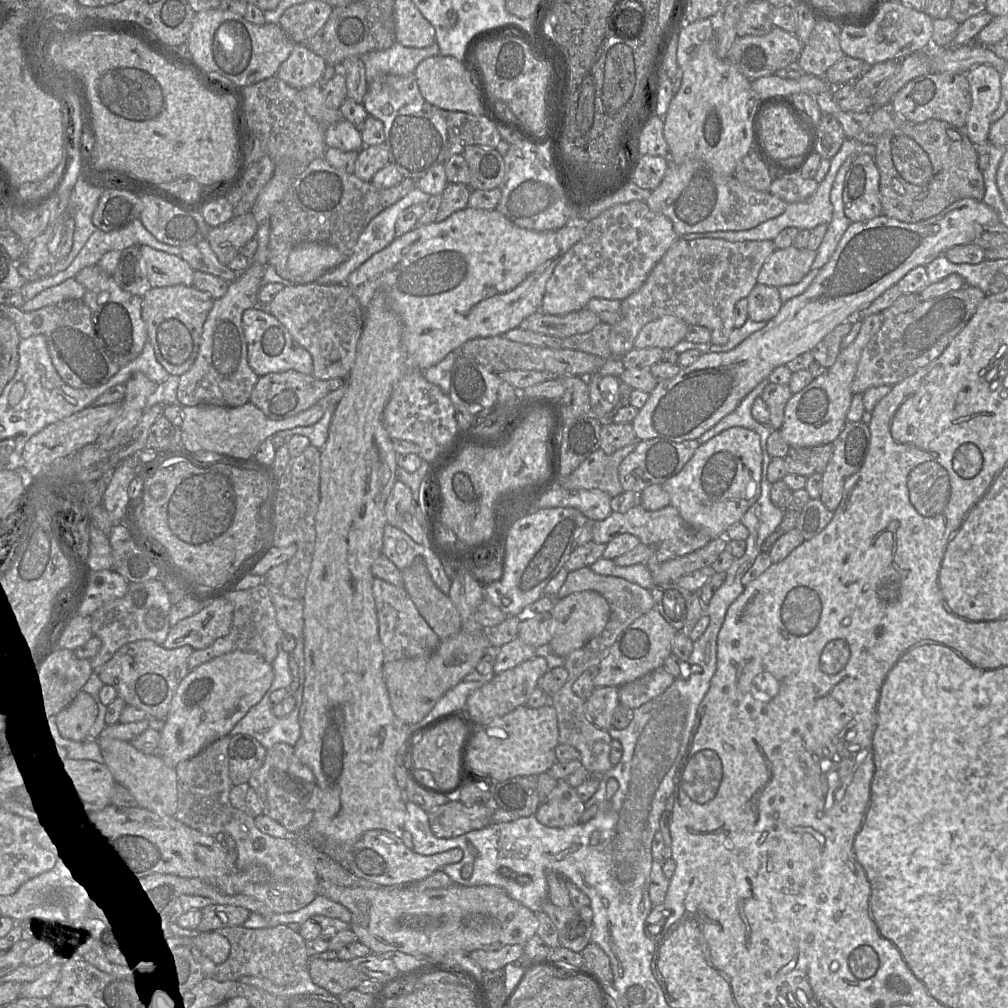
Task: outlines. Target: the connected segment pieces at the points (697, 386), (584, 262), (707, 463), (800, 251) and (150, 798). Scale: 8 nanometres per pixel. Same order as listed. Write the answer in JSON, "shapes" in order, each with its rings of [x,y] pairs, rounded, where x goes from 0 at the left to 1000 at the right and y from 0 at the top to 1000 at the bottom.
{"shapes":[[[[955,196],[932,212],[909,221],[896,220],[876,212],[860,220],[845,220],[829,249],[813,267],[801,288],[777,301],[771,313],[757,326],[746,330],[724,348],[696,351],[686,362],[677,364],[669,374],[652,380],[627,418],[632,436],[657,435],[670,438],[692,436],[717,414],[726,410],[740,392],[756,377],[761,376],[770,364],[780,362],[794,351],[805,348],[829,323],[846,317],[852,308],[889,283],[903,268],[919,264],[946,244],[965,241],[975,224],[990,219],[988,209],[974,198]]],[[[629,198],[612,202],[583,220],[580,235],[558,255],[544,277],[536,309],[547,313],[560,313],[581,305],[587,296],[619,298],[632,289],[643,273],[674,236],[666,218],[656,211],[647,209],[641,200]]],[[[725,424],[693,441],[686,455],[668,473],[657,479],[669,502],[682,521],[706,535],[719,532],[720,526],[734,518],[739,508],[755,491],[756,446],[754,433],[738,424]]],[[[786,243],[770,247],[756,263],[751,280],[771,286],[791,282],[805,268],[810,254],[811,250],[808,248]]],[[[97,732],[103,758],[109,764],[115,777],[128,784],[137,801],[158,809],[174,810],[176,805],[176,771],[174,762],[166,760],[156,748],[145,749],[129,736]]]]}

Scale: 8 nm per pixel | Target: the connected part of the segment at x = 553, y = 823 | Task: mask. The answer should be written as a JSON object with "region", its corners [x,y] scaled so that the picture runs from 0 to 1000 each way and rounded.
{"region":[[[560,774],[554,775],[544,792],[536,797],[531,811],[543,820],[560,821],[574,815],[580,805],[580,797],[573,790],[571,782]]]}

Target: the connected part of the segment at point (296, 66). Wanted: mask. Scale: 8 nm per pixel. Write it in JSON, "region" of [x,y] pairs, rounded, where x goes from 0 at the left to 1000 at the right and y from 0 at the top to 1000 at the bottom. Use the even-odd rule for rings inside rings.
{"region":[[[293,44],[274,75],[291,87],[300,88],[313,84],[323,64],[321,59],[303,44]]]}

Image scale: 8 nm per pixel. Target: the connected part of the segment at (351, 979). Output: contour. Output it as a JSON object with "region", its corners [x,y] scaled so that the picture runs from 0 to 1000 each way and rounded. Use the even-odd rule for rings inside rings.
{"region":[[[312,950],[307,953],[306,962],[310,973],[314,978],[333,989],[353,981],[360,972],[366,971],[361,965],[352,961],[346,953],[335,951]]]}

